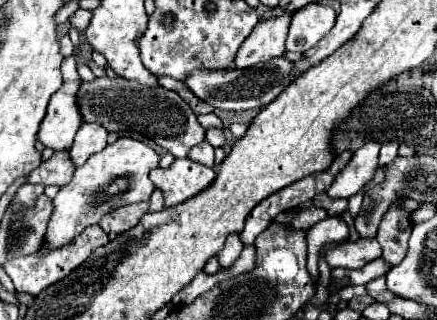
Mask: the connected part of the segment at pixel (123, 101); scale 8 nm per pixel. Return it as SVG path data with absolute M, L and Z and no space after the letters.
M102 77L92 83L82 83L78 93L78 107L84 121L98 123L116 133L134 131L146 135L174 157L186 157L188 149L202 143L206 137L206 131L196 121L196 115L178 93L164 87L140 85L138 81L126 81L122 77Z

